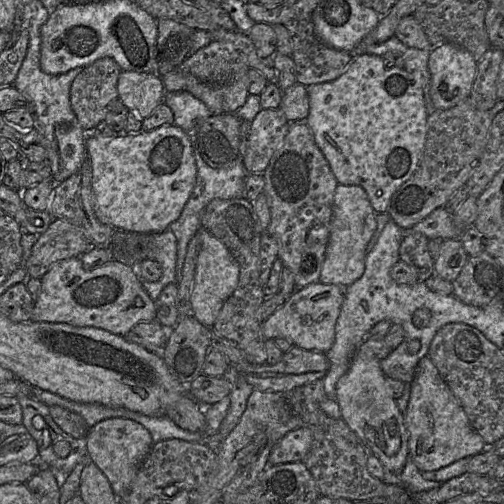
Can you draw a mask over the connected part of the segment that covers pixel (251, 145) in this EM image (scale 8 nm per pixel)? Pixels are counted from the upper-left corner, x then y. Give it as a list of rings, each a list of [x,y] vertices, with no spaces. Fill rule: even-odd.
[[[279,107],[261,109],[251,122],[243,163],[248,174],[263,174],[289,131],[289,122]]]

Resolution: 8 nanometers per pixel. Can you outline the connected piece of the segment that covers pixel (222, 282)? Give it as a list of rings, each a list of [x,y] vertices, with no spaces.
[[[199,230],[200,250],[197,256],[194,285],[191,292],[193,316],[204,326],[211,328],[225,303],[239,282],[239,265],[228,248],[209,231]]]

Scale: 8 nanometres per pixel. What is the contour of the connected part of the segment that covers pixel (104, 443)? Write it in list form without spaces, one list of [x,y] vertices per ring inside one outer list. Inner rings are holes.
[[[113,417],[104,419],[88,430],[87,456],[108,478],[115,495],[125,495],[142,462],[149,454],[154,442],[151,433],[141,423],[132,419]]]

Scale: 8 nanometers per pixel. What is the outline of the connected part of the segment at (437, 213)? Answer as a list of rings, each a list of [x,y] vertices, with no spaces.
[[[439,207],[412,228],[403,229],[403,231],[419,232],[429,240],[436,238],[446,240],[460,238],[464,230],[455,224],[452,214],[447,212],[444,207]]]

